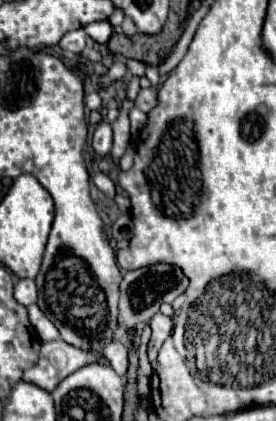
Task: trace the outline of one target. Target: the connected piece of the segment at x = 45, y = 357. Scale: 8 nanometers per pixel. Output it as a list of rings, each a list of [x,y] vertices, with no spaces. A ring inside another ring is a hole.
[[[63,340],[43,342],[39,362],[25,370],[23,380],[53,392],[63,378],[91,362],[95,362],[95,354],[83,354],[83,350],[75,350],[75,346],[67,346]]]

